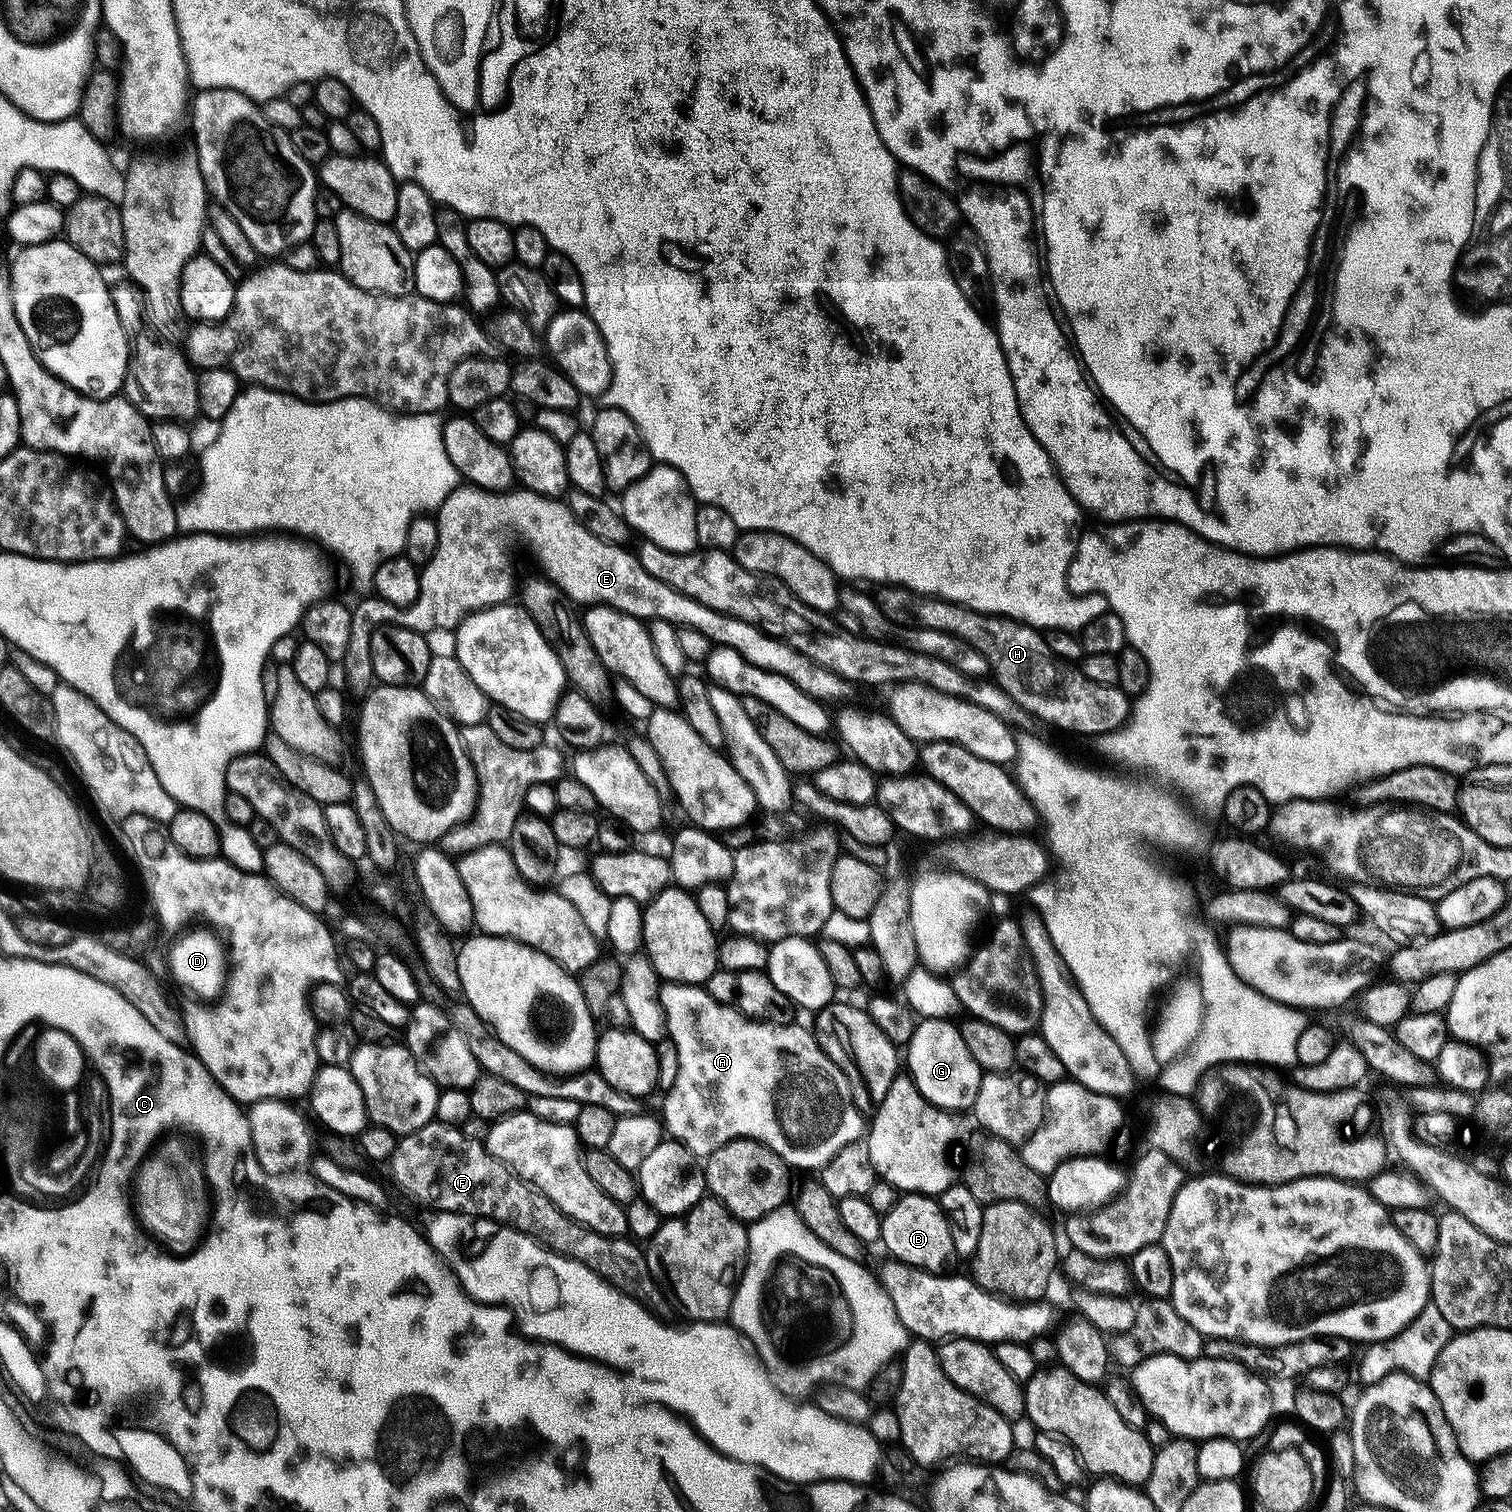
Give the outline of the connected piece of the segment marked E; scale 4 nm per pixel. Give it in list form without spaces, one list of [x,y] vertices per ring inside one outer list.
[[[458,486],[444,499],[442,506],[435,513],[434,519],[438,526],[438,550],[434,550],[434,558],[430,558],[430,562],[420,568],[420,589],[415,602],[405,611],[403,608],[386,602],[378,595],[369,594],[365,600],[354,604],[350,643],[346,646],[346,654],[342,661],[345,684],[343,687],[349,693],[352,691],[357,698],[363,698],[374,687],[372,663],[370,662],[370,638],[373,628],[381,624],[397,624],[421,634],[428,634],[428,631],[440,632],[443,628],[454,630],[463,622],[469,612],[478,612],[481,608],[492,607],[493,604],[511,601],[514,596],[514,588],[512,592],[512,552],[508,547],[512,544],[513,536],[514,539],[521,540],[528,547],[529,554],[536,559],[537,566],[544,571],[541,572],[543,579],[549,580],[555,588],[560,589],[573,605],[605,604],[607,608],[616,608],[619,612],[639,616],[645,622],[665,620],[680,628],[693,628],[704,634],[712,646],[738,650],[738,654],[742,654],[742,658],[746,658],[746,662],[750,662],[762,670],[782,674],[782,678],[794,682],[794,686],[798,686],[798,690],[802,690],[802,694],[810,694],[810,698],[821,702],[838,700],[847,694],[848,688],[850,689],[849,681],[826,670],[826,666],[818,666],[818,662],[814,662],[814,658],[806,658],[806,654],[794,650],[794,646],[790,646],[779,636],[768,636],[756,624],[746,622],[742,618],[734,618],[730,614],[722,614],[718,610],[710,610],[710,606],[702,606],[702,602],[666,586],[666,582],[658,582],[658,578],[654,578],[654,574],[646,574],[639,555],[635,551],[627,552],[629,550],[627,547],[602,542],[602,538],[594,538],[594,534],[590,534],[590,530],[586,530],[586,526],[582,526],[582,522],[578,522],[578,518],[568,509],[567,503],[563,499],[543,496],[527,490],[516,491],[489,492],[486,488]]]

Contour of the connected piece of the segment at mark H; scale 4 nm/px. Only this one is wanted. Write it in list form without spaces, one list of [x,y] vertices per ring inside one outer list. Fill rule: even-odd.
[[[885,584],[877,587],[875,591],[876,605],[882,610],[882,614],[886,614],[886,618],[890,618],[892,625],[911,625],[915,621],[921,628],[942,630],[942,634],[957,636],[974,646],[974,650],[978,650],[978,654],[986,658],[991,679],[1002,690],[1006,690],[1010,698],[1014,698],[1021,713],[1028,715],[1029,712],[1030,715],[1037,716],[1038,719],[1045,720],[1064,732],[1077,732],[1078,735],[1089,738],[1112,732],[1127,720],[1130,711],[1129,696],[1116,686],[1101,686],[1099,682],[1086,678],[1086,674],[1082,674],[1082,670],[1075,663],[1058,658],[1058,654],[1054,654],[1054,650],[1050,650],[1050,646],[1044,641],[1044,632],[1037,630],[1033,625],[1010,616],[992,616],[983,610],[967,608],[957,601],[944,600],[935,594],[917,594],[909,588],[900,588],[897,584]]]

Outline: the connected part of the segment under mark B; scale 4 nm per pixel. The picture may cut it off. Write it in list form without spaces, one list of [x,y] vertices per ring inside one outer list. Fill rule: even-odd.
[[[909,1192],[901,1195],[897,1199],[896,1205],[883,1213],[880,1221],[880,1240],[884,1248],[888,1251],[889,1257],[901,1260],[911,1268],[923,1268],[925,1272],[939,1273],[948,1264],[948,1259],[953,1259],[954,1242],[950,1238],[950,1226],[944,1216],[944,1211],[940,1209],[939,1199],[931,1196],[921,1196],[919,1192]]]

